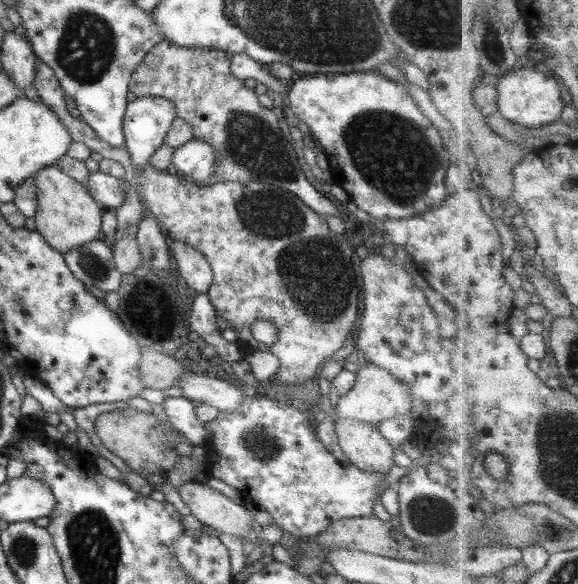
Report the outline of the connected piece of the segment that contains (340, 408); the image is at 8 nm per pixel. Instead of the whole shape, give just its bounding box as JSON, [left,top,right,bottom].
[334,363,411,426]

